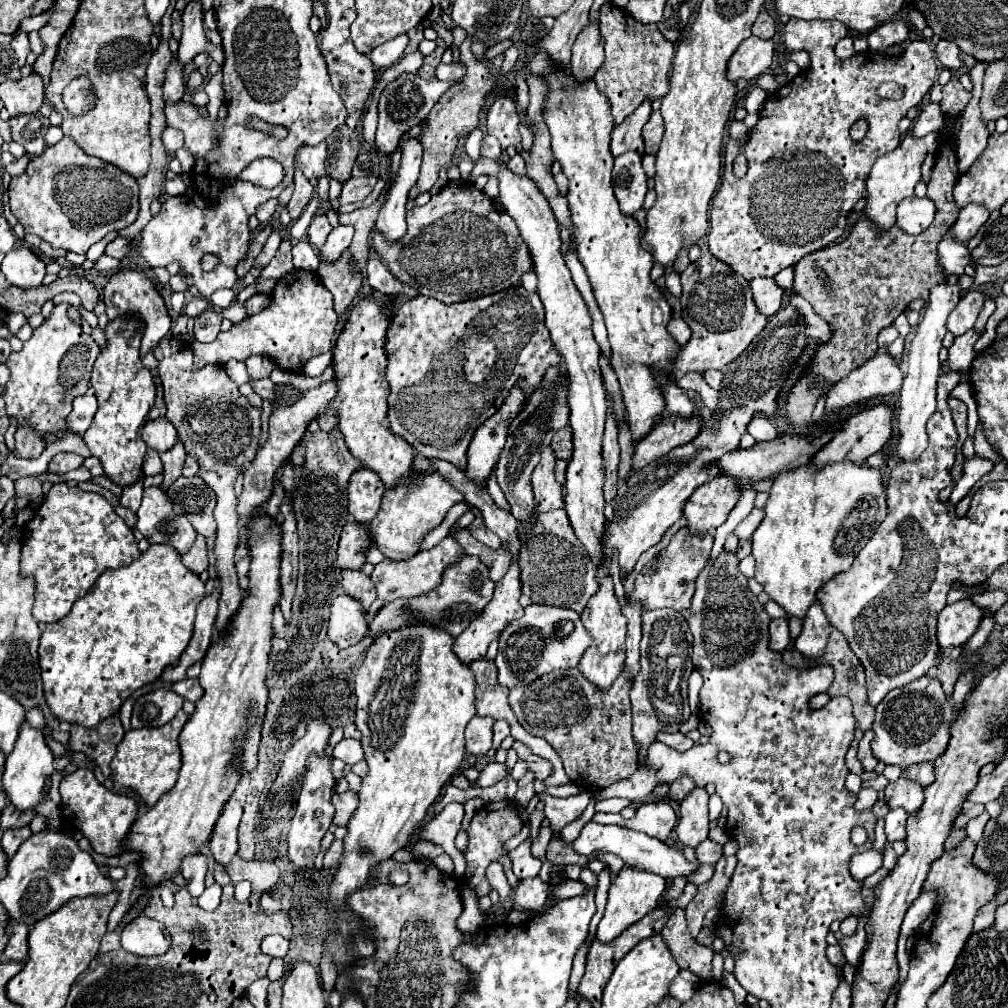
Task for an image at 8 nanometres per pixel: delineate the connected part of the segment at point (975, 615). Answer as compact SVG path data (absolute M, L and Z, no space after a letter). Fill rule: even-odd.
M970 598L948 604L938 614L936 640L940 646L940 654L946 656L952 648L966 644L970 636L978 630L982 616L984 616L984 610L976 606Z

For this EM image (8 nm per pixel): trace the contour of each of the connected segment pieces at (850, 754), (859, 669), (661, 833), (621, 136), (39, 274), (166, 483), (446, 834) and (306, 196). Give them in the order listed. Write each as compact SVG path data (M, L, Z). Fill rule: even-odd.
M850 748L850 750L846 752L846 766L848 766L848 770L854 772L854 774L862 774L862 772L864 772L862 764L860 764L858 758L856 758L856 748Z
M838 630L830 634L826 654L822 662L830 664L834 668L834 682L826 690L826 694L832 696L848 696L854 704L854 718L856 726L866 732L870 730L874 722L874 708L866 704L866 678L864 678L864 666L858 660L858 656L848 646L848 640L840 636Z
M654 800L646 802L636 810L636 816L632 820L624 820L620 814L604 814L596 812L594 822L600 824L618 824L628 826L632 830L644 832L648 836L654 836L658 840L666 840L676 826L676 812L666 800Z
M650 102L640 104L640 108L636 108L636 112L632 112L632 116L628 116L628 120L624 120L620 126L616 126L612 130L612 140L610 140L610 152L612 156L620 156L628 150L634 152L644 152L644 142L642 142L642 126L648 122L650 118Z
M14 248L2 260L2 274L16 288L38 288L46 274L46 264L28 248Z
M178 442L174 448L160 454L160 458L162 458L162 464L164 464L164 480L162 480L160 488L166 492L182 474L182 466L184 466L184 458L186 458L184 446Z
M450 802L418 834L422 840L430 840L430 842L440 844L444 848L444 852L454 860L454 866L456 866L454 874L458 878L464 876L464 868L466 868L466 860L464 860L462 852L454 844L456 834L460 830L462 818L464 818L464 804L462 802Z
M296 168L296 172L294 172L294 194L292 194L292 200L288 202L288 210L290 210L292 220L296 220L302 214L302 210L308 206L312 192L314 192L314 188L312 188L310 180L300 172L300 168Z

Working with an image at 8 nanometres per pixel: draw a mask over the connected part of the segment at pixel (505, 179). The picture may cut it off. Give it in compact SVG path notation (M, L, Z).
M478 158L474 164L472 176L494 176L499 182L499 201L504 204L506 212L516 222L524 244L528 246L532 258L532 270L538 276L538 294L546 310L546 328L550 330L552 342L560 352L564 366L570 376L570 426L574 430L574 456L566 470L566 514L570 524L578 536L578 540L586 546L594 564L600 564L600 532L604 532L604 468L602 468L602 434L604 434L604 416L606 416L606 402L604 402L604 386L602 386L602 372L598 366L600 348L592 334L592 318L588 308L572 282L570 270L564 262L562 254L562 240L558 222L552 216L552 208L548 208L548 200L544 194L528 180L528 176L512 174L504 164L492 158Z

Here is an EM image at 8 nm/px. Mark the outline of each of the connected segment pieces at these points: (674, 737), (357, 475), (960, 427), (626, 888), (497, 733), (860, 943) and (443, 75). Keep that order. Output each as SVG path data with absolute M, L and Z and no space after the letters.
M678 732L678 734L660 734L658 740L664 742L666 746L674 748L674 750L688 750L688 748L692 748L692 744L694 744L694 742L692 742L688 736L684 736L682 732Z
M360 468L352 474L348 484L348 512L358 524L368 524L380 510L384 484L376 472Z
M950 396L948 398L948 406L952 410L952 416L954 416L954 424L956 424L956 430L958 430L958 444L956 448L962 448L962 442L964 442L964 416L966 416L966 408L964 408L964 402Z
M622 868L620 874L614 878L610 890L608 890L608 904L606 912L598 924L596 940L602 944L610 944L614 938L618 938L624 930L628 930L634 922L644 918L648 912L652 912L658 906L658 900L664 892L666 880L650 874L650 872L632 872L630 868Z
M498 720L494 724L494 742L492 742L492 748L498 750L500 748L500 742L510 734L510 728L508 728L508 722L506 720Z
M866 912L864 916L858 918L858 930L856 930L856 934L845 936L840 931L834 933L838 942L844 944L844 946L842 946L844 958L846 958L846 962L848 962L854 970L858 968L860 956L862 956L862 952L864 952L864 948L866 948L866 932L864 932L864 926L866 926L868 914L870 914L870 912Z
M440 64L440 66L436 68L436 78L438 78L438 80L444 80L444 82L448 82L448 80L460 80L460 78L464 76L464 72L466 72L464 66Z

